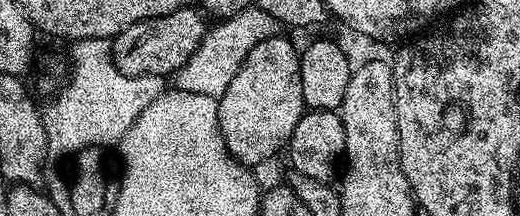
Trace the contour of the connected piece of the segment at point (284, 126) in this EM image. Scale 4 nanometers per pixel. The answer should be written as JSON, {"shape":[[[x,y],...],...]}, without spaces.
{"shape":[[[277,33],[264,41],[260,41],[254,49],[250,49],[249,55],[241,63],[238,73],[235,74],[234,79],[227,86],[226,91],[222,93],[218,99],[218,125],[222,129],[222,137],[226,141],[228,151],[238,162],[247,165],[249,168],[256,169],[259,163],[264,163],[267,159],[272,159],[276,154],[283,152],[288,146],[288,139],[294,133],[294,125],[298,125],[298,121],[305,113],[304,98],[302,97],[302,73],[300,72],[300,51],[288,39],[283,39],[283,34]]]}

